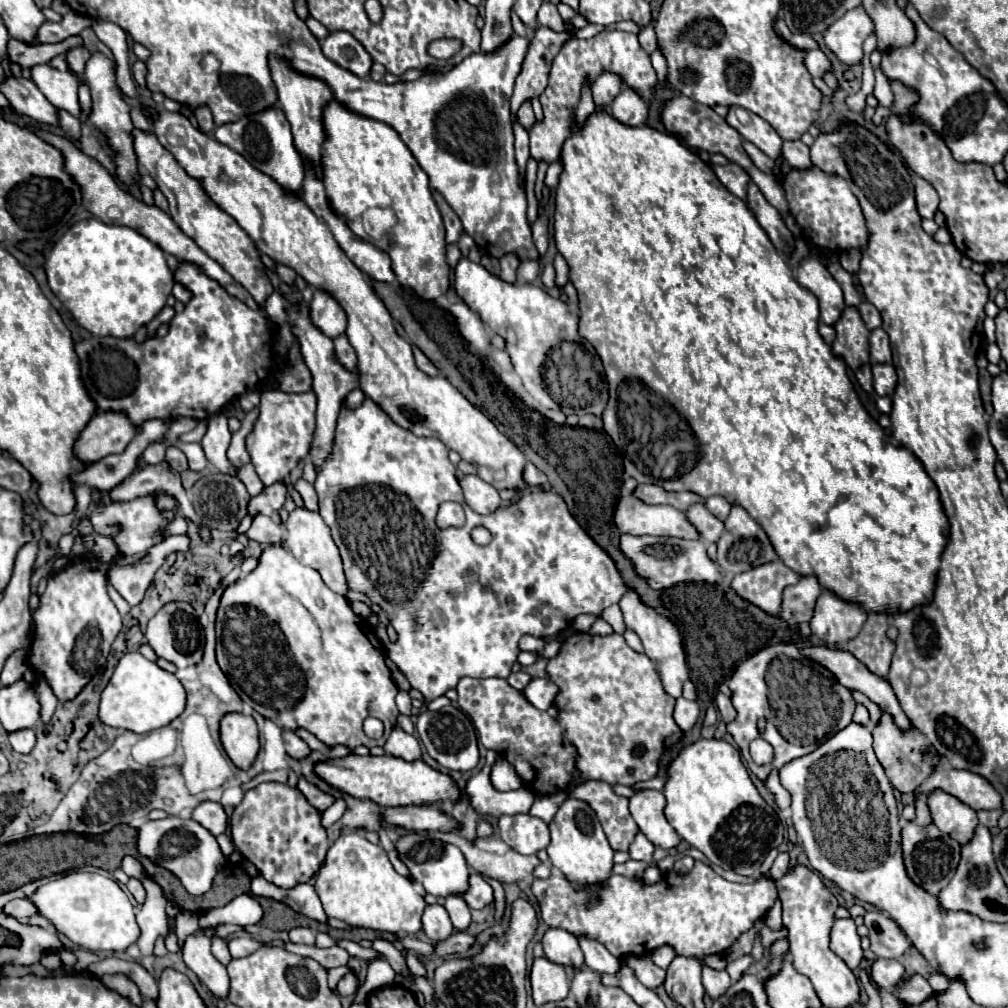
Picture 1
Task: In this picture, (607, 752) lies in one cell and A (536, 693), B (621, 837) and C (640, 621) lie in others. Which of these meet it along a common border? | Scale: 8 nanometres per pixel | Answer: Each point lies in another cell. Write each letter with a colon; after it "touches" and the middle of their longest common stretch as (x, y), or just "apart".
A: touches (555, 686)
B: touches (591, 780)
C: touches (658, 675)

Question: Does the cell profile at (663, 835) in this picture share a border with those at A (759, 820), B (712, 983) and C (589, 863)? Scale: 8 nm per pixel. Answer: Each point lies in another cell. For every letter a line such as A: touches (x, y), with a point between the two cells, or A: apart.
A: touches (667, 819)
B: apart
C: apart

